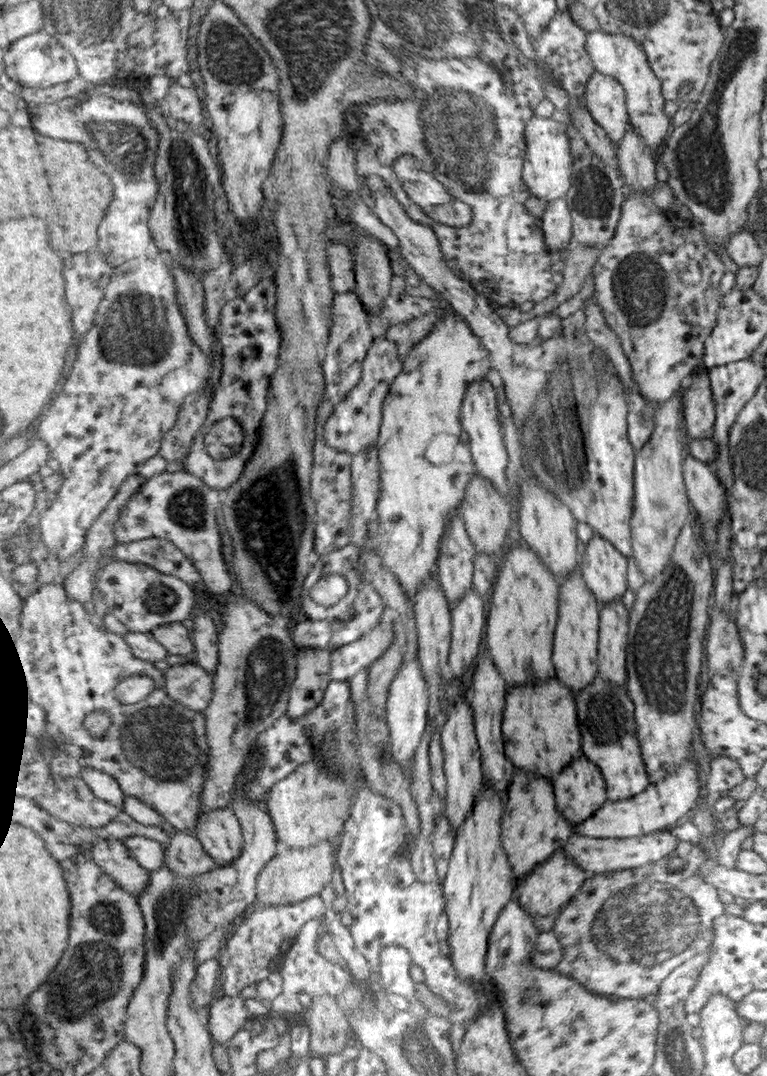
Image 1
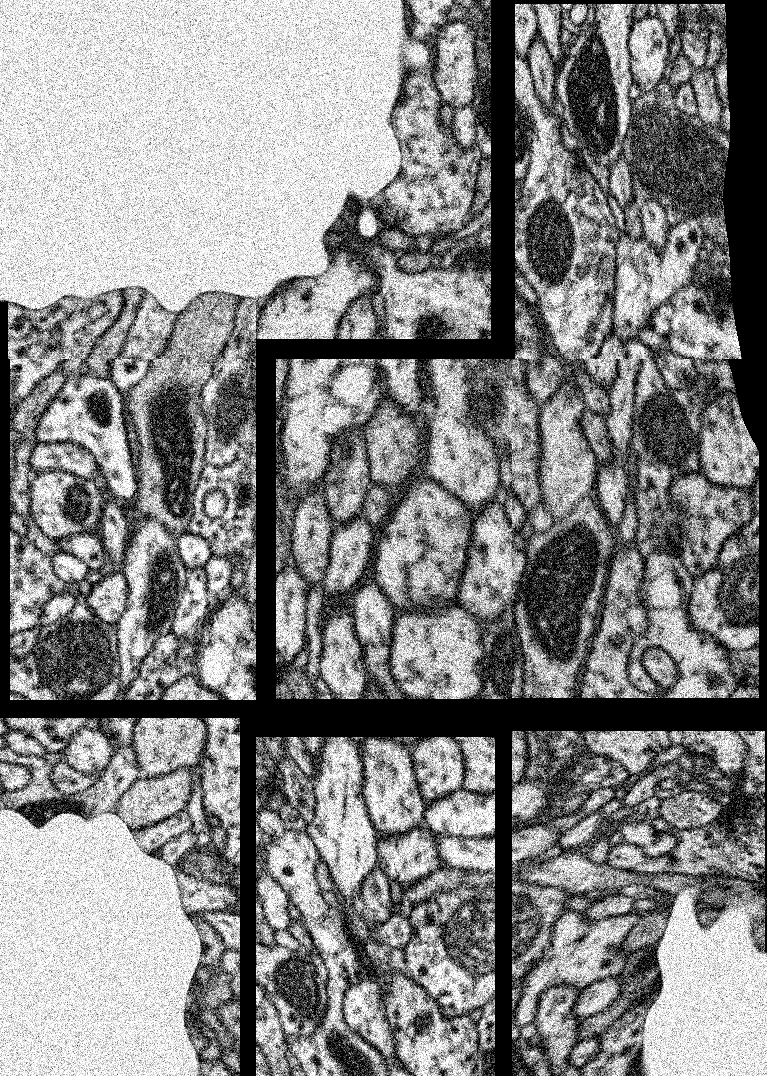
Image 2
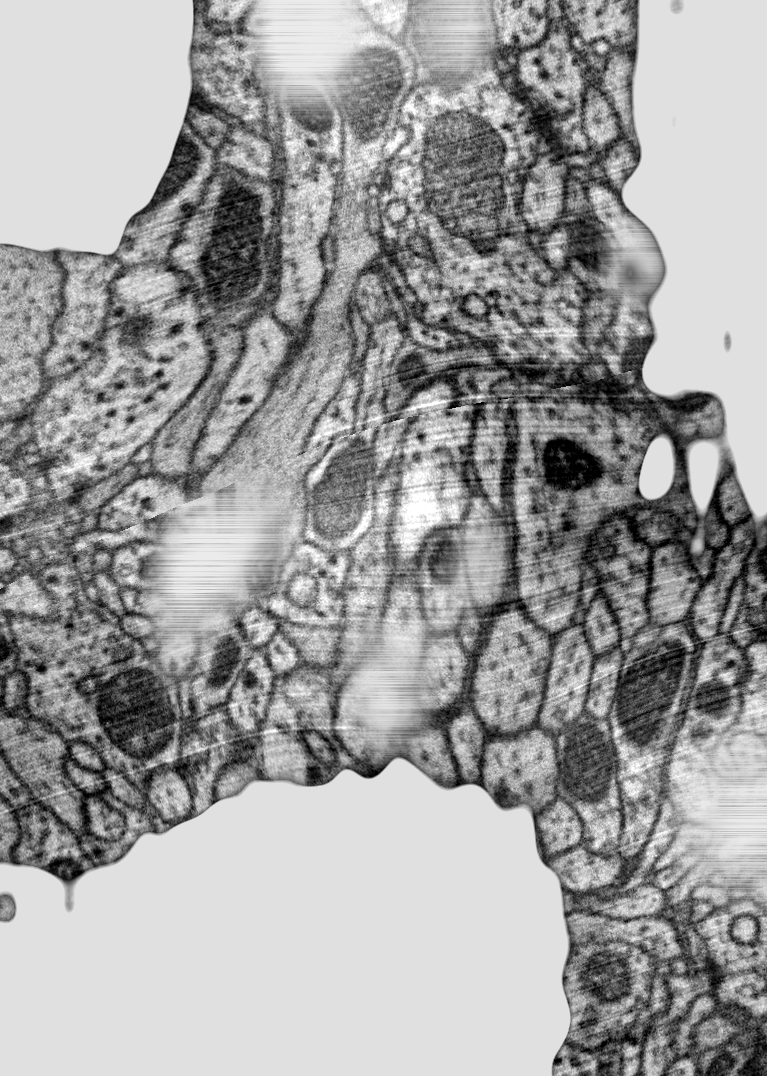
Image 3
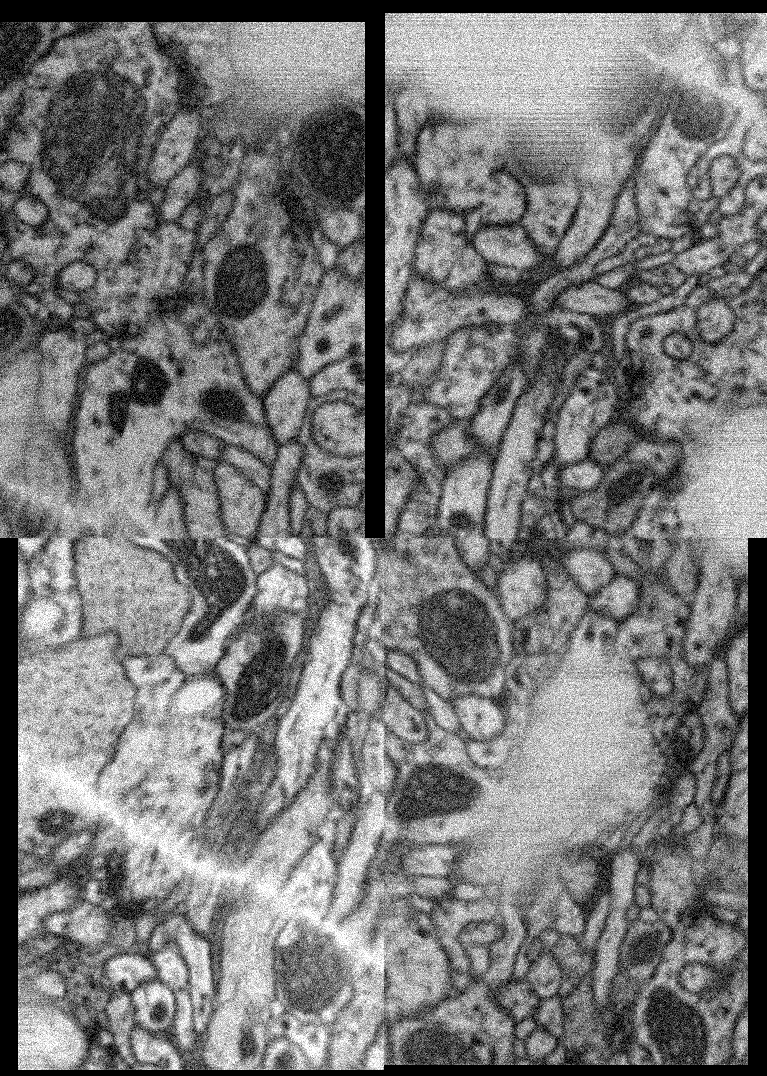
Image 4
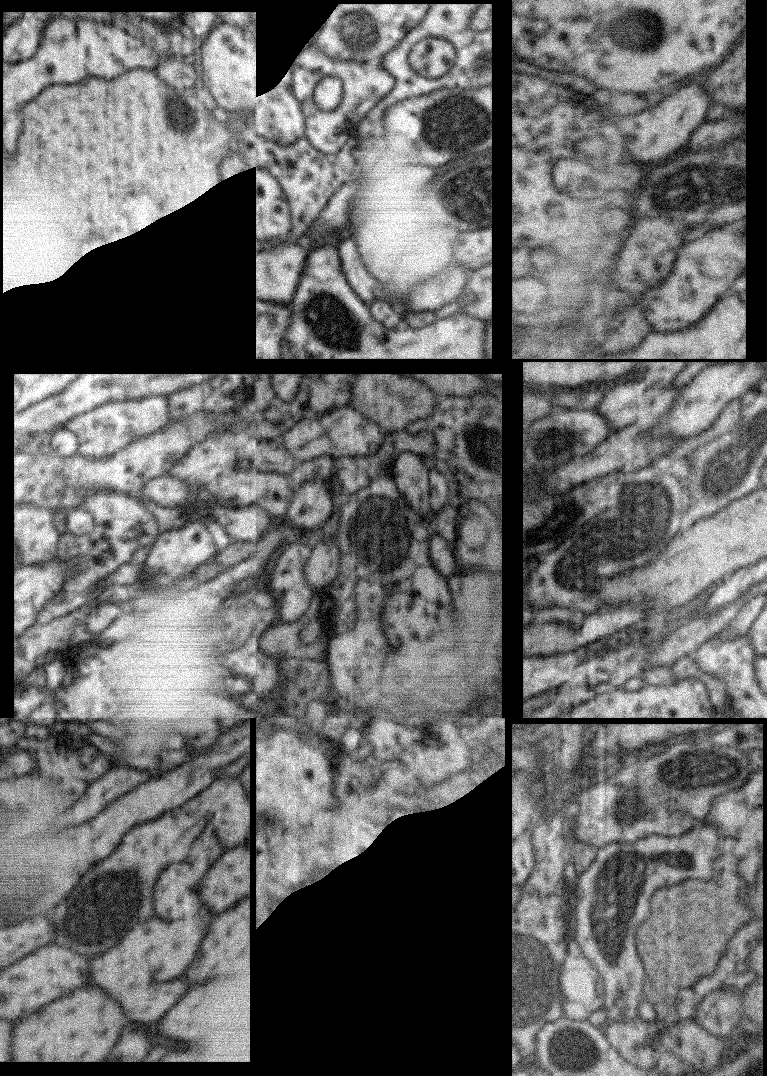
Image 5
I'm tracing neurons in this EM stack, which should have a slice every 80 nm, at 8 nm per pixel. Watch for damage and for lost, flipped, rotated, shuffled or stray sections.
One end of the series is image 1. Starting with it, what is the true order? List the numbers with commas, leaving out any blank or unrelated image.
1, 2, 3, 4, 5

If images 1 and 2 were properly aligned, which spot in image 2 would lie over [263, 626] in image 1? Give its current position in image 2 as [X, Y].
[159, 530]

